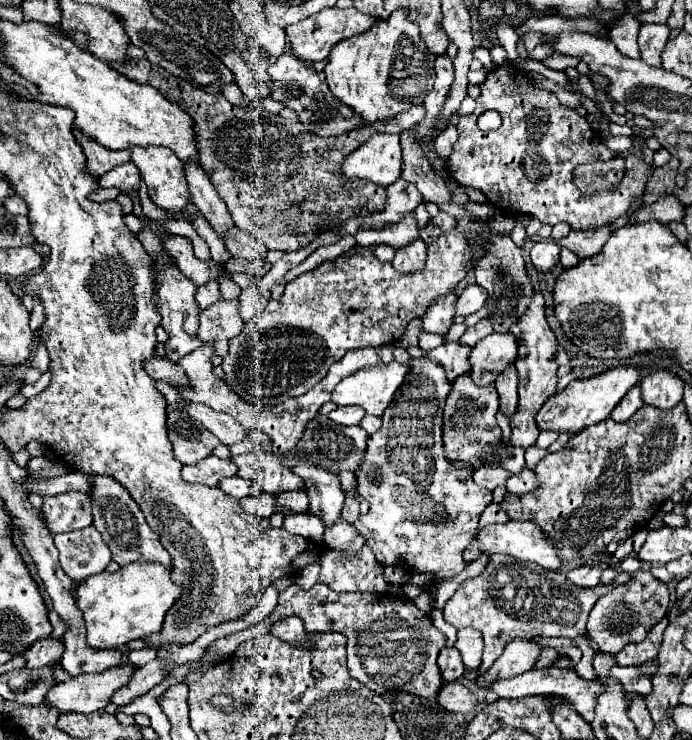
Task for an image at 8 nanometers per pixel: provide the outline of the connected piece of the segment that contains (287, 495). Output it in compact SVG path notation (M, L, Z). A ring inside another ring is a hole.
M283 492L283 494L275 494L277 506L279 508L291 508L293 512L305 512L309 508L309 500L305 494L299 492Z

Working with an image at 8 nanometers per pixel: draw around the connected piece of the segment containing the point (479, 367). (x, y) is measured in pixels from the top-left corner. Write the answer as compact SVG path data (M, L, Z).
M493 332L479 340L469 354L471 378L479 384L491 384L517 358L517 340L511 332Z

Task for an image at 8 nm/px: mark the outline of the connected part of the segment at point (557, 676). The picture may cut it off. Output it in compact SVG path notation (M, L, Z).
M543 668L543 670L529 670L525 674L517 674L513 678L507 680L497 680L489 684L489 692L495 692L501 698L523 698L523 696L541 696L541 694L551 694L551 696L561 696L565 700L569 700L575 710L587 720L593 722L595 718L595 706L597 706L597 698L605 692L605 686L599 680L585 680L581 678L573 668Z

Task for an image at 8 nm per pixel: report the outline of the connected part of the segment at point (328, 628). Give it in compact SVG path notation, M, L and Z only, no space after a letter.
M317 582L311 590L301 590L299 586L289 586L279 594L279 604L271 612L271 618L265 618L251 628L219 638L211 642L205 654L213 654L213 658L225 658L237 650L239 644L261 638L269 632L273 620L297 614L307 632L341 632L347 636L347 666L355 680L365 684L377 694L403 690L419 694L427 700L435 700L441 686L441 670L437 666L437 654L445 646L447 638L439 632L429 614L421 612L411 600L395 598L389 594L369 594L369 592L335 592L329 586Z

